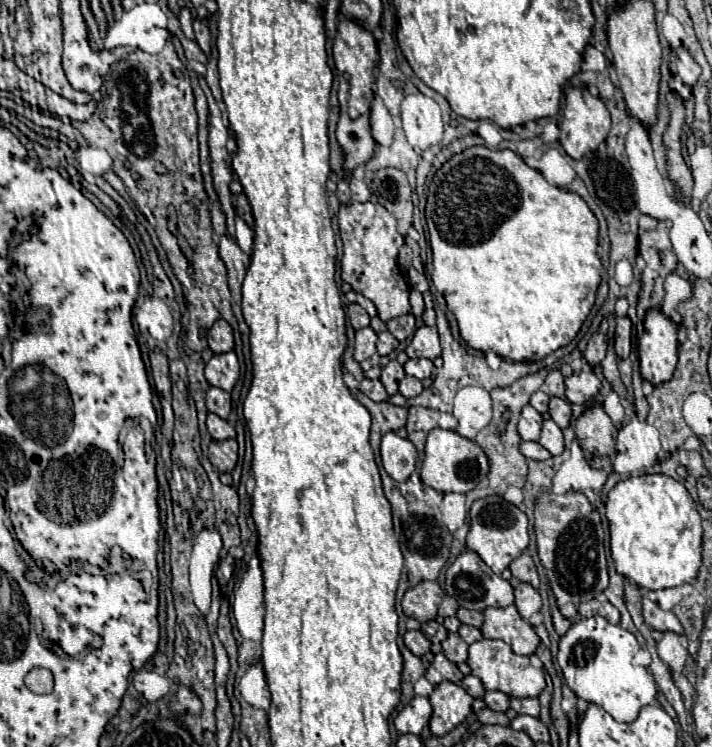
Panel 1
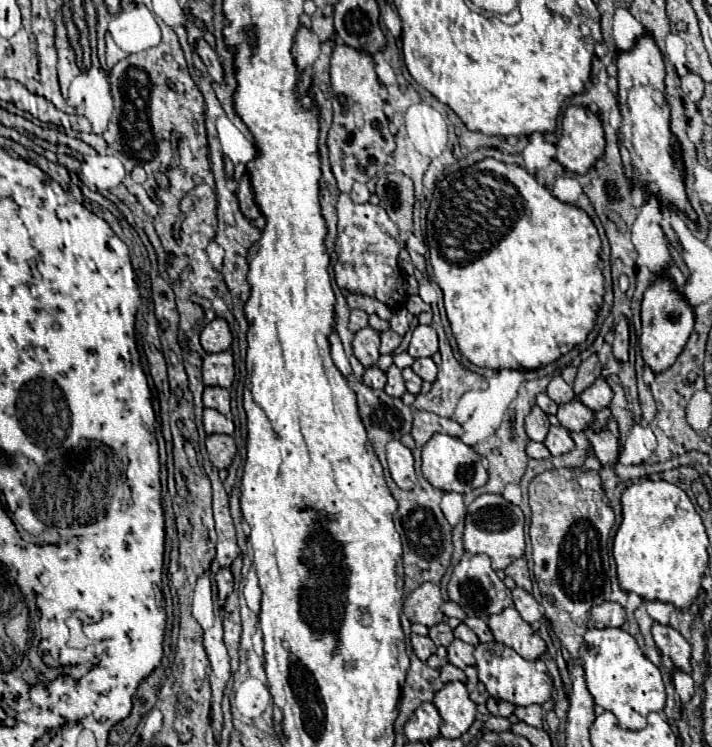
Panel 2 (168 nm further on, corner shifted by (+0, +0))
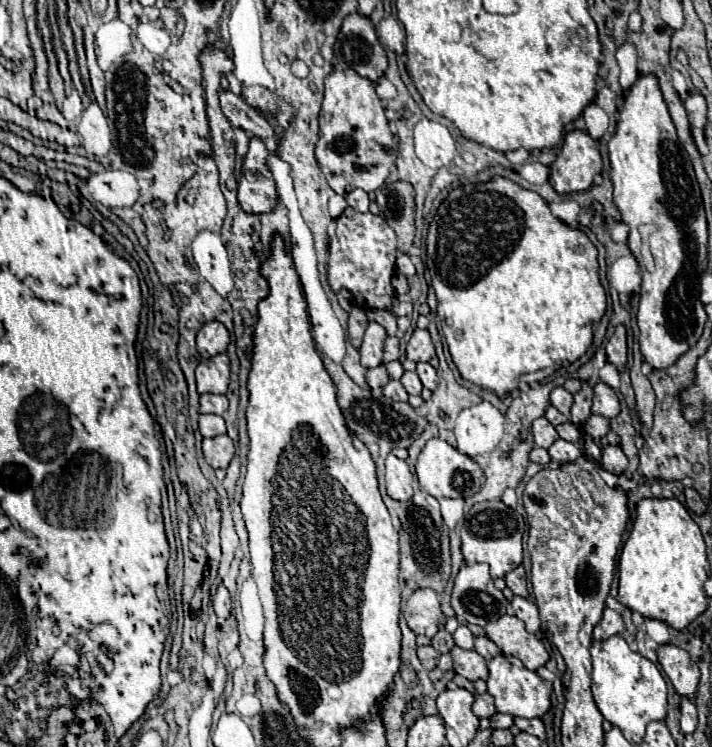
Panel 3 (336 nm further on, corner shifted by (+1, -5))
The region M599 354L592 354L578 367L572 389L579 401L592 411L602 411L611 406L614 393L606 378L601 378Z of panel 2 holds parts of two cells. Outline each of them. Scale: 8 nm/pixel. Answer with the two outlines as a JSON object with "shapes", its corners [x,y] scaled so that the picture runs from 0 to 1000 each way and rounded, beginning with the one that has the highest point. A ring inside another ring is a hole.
{"shapes":[[[[831,474],[823,483],[817,483],[812,491],[810,503],[803,514],[803,521],[809,529],[809,533],[817,530],[823,521],[829,521],[830,515],[834,515],[836,509],[844,505],[844,491],[841,489],[841,474]]],[[[841,505],[841,507],[836,509],[834,515],[830,515],[829,521],[823,521],[823,525],[813,530],[813,537],[831,550],[840,552],[855,546],[861,531],[862,526],[857,515],[853,514],[851,506]]]]}

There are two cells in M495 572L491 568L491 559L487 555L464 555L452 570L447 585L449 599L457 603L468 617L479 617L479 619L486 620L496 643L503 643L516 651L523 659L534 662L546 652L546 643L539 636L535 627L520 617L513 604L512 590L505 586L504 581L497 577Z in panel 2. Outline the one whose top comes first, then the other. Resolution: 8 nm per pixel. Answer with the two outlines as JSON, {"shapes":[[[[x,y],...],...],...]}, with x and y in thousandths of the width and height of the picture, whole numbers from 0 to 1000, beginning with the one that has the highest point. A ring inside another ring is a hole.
{"shapes":[[[[652,743],[645,755],[636,760],[628,783],[632,805],[642,807],[657,826],[673,826],[680,830],[685,830],[690,823],[704,821],[712,813],[722,811],[719,790],[709,784],[708,778],[698,772],[695,766],[684,743]]],[[[722,811],[690,823],[683,830],[697,861],[706,861],[725,871],[735,882],[751,885],[767,873],[767,861],[751,839],[740,834]]]]}

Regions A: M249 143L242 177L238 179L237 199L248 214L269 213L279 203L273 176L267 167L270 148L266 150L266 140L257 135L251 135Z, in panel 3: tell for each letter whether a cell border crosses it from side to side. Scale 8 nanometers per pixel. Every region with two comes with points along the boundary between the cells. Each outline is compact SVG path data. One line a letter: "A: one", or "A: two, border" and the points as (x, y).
A: one

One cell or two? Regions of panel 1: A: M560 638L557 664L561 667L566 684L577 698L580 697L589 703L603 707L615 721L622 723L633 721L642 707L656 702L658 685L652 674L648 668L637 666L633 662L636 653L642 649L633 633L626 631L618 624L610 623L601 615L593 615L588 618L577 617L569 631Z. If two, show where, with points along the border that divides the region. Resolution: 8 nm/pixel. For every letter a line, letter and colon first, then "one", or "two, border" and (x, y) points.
A: one

